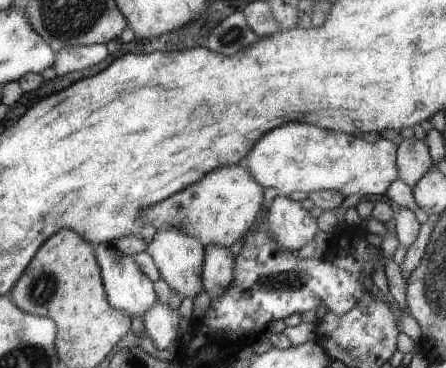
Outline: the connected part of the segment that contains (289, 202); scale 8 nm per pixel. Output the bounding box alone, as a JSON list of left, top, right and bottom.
[268,195,317,252]

